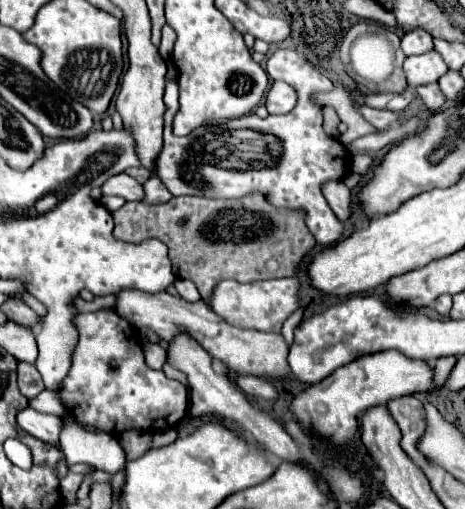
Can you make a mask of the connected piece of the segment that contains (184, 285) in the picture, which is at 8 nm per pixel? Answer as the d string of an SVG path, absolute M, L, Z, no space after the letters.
M178 278L178 280L174 282L174 288L176 288L178 296L184 298L184 300L188 300L188 302L196 302L196 300L200 300L200 294L198 294L196 284L194 284L192 280L182 280L182 278Z

